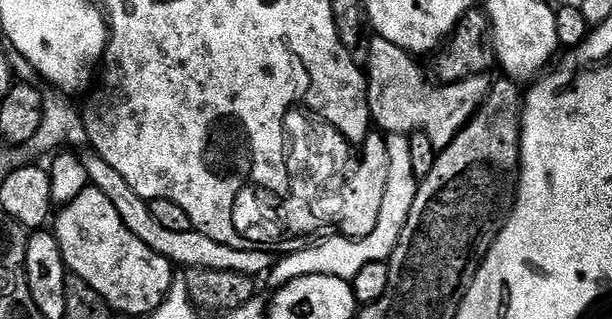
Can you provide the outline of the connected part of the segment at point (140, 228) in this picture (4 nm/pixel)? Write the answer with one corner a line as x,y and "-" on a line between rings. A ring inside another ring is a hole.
88,153
88,156
83,156
82,162
88,174
89,184
102,193
106,193
106,197
110,197
110,201
114,201
114,209
118,209
118,217
122,217
122,225
126,225
126,229
130,229
130,233
134,233
134,237
138,237
138,241
142,241
142,245
154,249
154,253
166,257
177,268
226,269
253,277
267,276
271,272
274,259
269,252
263,249
253,249
248,245
239,247
222,245
218,241
206,237
206,233
195,229
186,233
174,233
163,225
158,225
158,221
154,221
154,217
150,217
149,200
134,193
134,189
130,189
130,185
126,185
125,179
114,169
110,169
110,165
106,165
106,161
102,161
100,155

